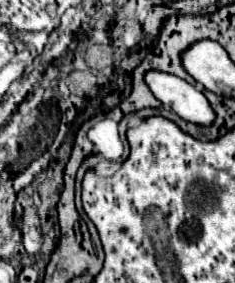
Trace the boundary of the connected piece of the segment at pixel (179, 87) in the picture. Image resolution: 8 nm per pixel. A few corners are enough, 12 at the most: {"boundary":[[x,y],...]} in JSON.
{"boundary":[[169,73],[145,81],[163,105],[203,127],[215,123],[211,103],[197,87]]}

